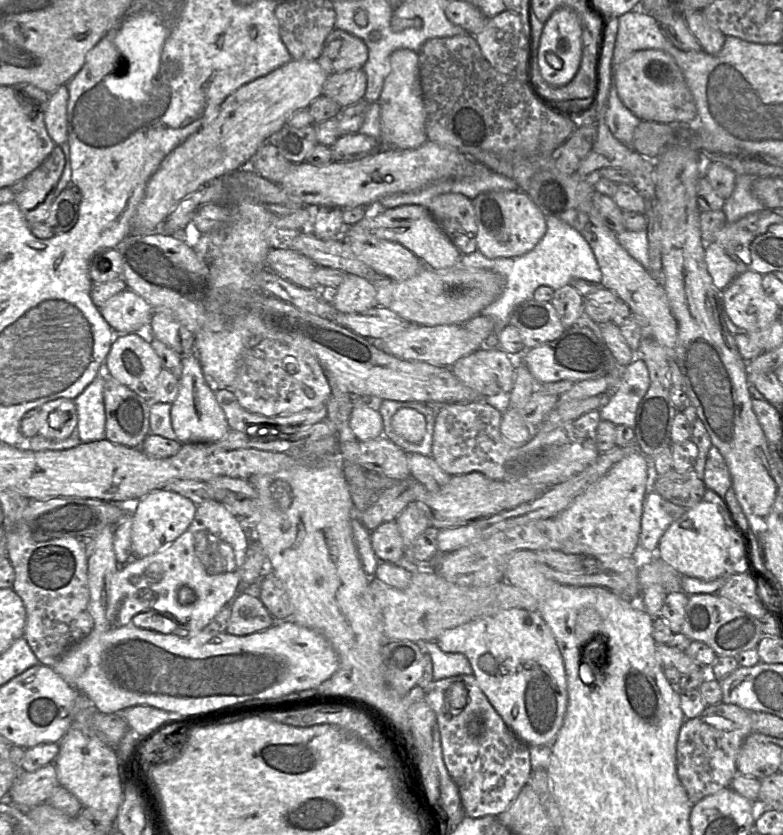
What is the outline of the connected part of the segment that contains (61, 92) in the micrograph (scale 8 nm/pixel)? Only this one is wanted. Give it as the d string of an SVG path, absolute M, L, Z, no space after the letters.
M61 85L50 94L47 108L43 112L47 133L56 146L68 141L66 113L68 98L67 86Z

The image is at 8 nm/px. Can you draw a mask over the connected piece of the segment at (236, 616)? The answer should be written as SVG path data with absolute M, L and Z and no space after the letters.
M238 592L231 603L225 632L235 636L250 635L272 627L275 622L259 598Z

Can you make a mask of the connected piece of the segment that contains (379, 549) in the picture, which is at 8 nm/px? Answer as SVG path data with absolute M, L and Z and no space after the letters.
M395 521L383 523L370 535L372 548L379 560L396 563L405 555L405 545Z

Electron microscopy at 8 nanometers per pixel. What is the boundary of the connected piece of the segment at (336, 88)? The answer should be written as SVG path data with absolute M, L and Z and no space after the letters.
M363 68L329 74L322 95L337 102L342 108L354 105L365 97L367 76Z

